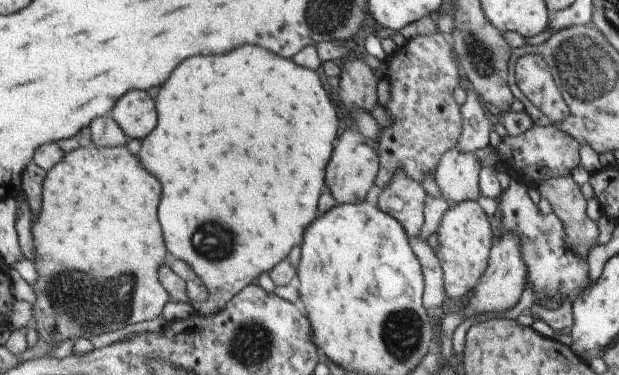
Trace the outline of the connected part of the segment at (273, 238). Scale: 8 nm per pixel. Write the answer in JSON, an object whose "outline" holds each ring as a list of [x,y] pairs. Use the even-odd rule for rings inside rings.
{"outline":[[[240,46],[238,50],[222,56],[188,58],[182,66],[178,66],[178,70],[174,70],[174,78],[170,78],[170,82],[162,86],[158,94],[158,116],[157,129],[142,142],[138,155],[142,166],[150,174],[162,178],[164,184],[162,210],[159,209],[159,214],[166,244],[169,252],[176,259],[188,262],[208,287],[212,298],[204,304],[204,310],[216,308],[221,311],[228,302],[232,302],[232,298],[237,297],[248,285],[252,285],[254,280],[258,280],[260,274],[269,273],[277,264],[287,259],[296,246],[304,244],[306,230],[319,217],[318,202],[321,202],[322,193],[326,189],[326,170],[330,158],[333,158],[334,140],[340,134],[340,116],[322,84],[322,78],[316,72],[298,66],[298,63],[294,64],[283,56],[272,54],[270,50],[264,50],[260,46]]]}

